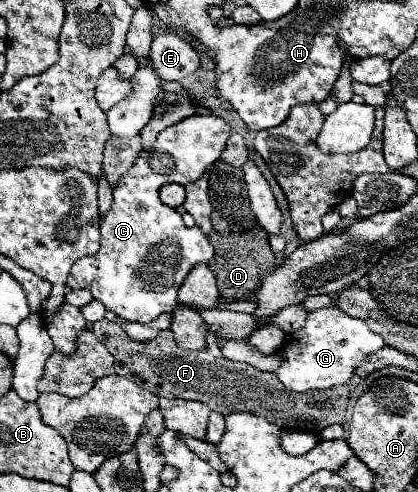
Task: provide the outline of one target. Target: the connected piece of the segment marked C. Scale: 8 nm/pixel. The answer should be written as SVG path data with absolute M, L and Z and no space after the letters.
M216 113L192 115L160 131L156 143L134 161L114 187L114 201L100 221L100 251L78 259L66 279L70 289L88 289L94 299L126 321L150 323L162 313L172 313L178 289L196 263L212 259L212 245L198 229L186 229L182 217L166 207L158 191L166 183L188 185L220 159L230 137L230 125Z

